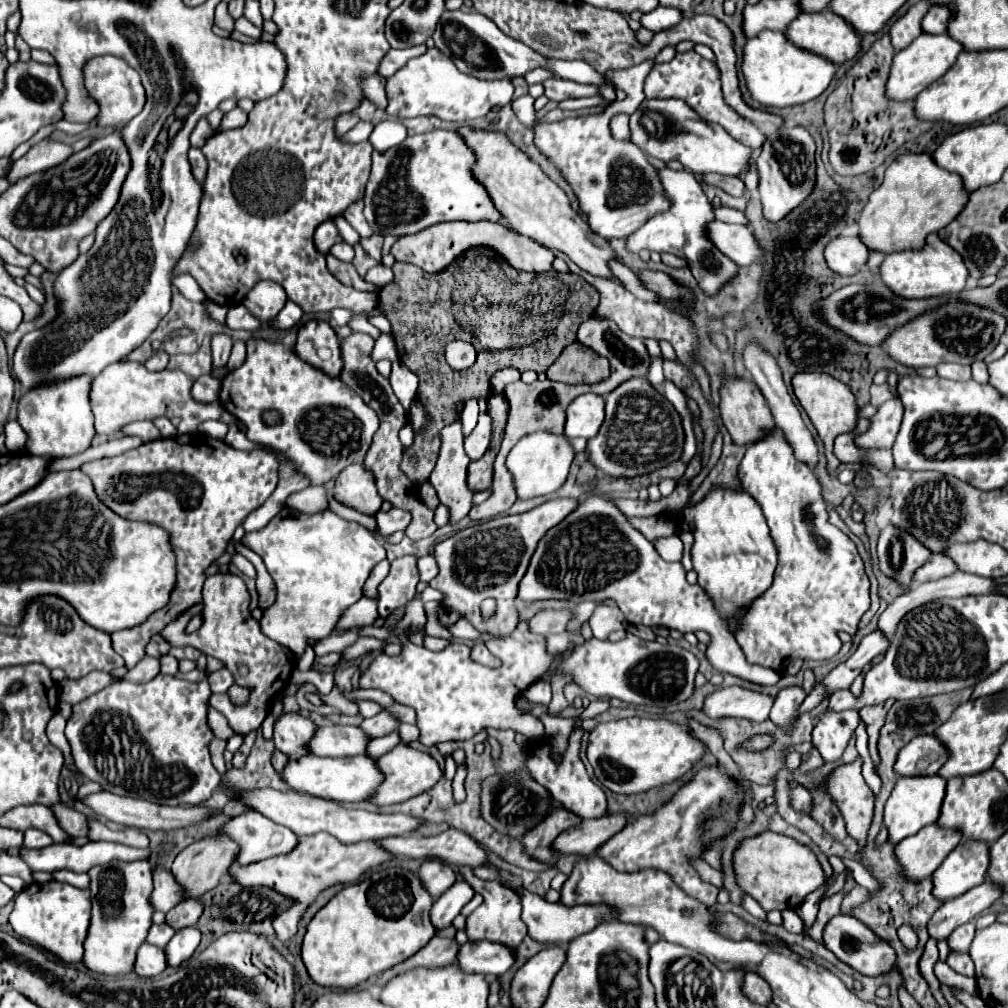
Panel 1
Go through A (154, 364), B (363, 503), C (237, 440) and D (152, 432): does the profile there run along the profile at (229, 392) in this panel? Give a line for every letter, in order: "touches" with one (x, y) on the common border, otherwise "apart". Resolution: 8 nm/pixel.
A: apart
B: touches (346, 467)
C: touches (251, 440)
D: apart

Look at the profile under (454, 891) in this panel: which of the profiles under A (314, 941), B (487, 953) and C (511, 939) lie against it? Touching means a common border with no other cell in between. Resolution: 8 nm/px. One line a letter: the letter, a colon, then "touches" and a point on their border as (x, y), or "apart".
A: touches (430, 919)
B: apart
C: touches (469, 885)

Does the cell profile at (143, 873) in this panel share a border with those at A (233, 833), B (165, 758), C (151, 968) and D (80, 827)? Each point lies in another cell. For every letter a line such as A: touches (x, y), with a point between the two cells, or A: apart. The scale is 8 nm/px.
A: apart
B: apart
C: touches (135, 957)
D: apart

